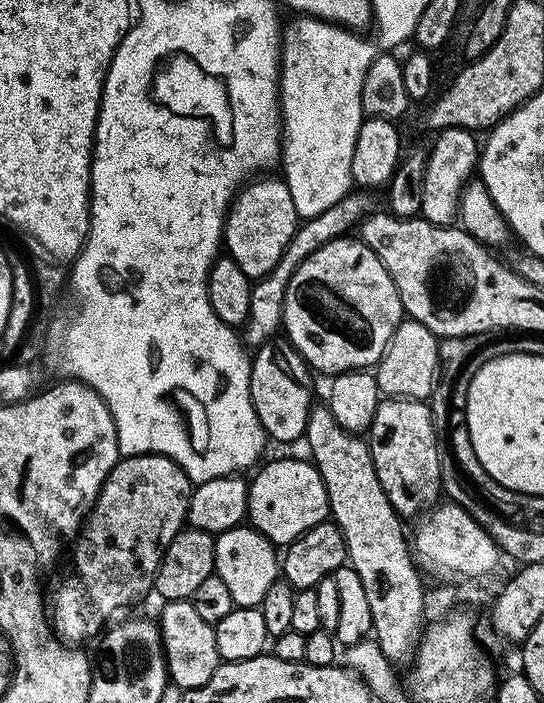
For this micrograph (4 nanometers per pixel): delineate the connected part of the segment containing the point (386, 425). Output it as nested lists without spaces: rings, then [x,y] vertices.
[[[381,399],[366,439],[378,482],[382,482],[390,506],[394,506],[400,517],[419,517],[441,499],[438,442],[431,410],[425,401]]]

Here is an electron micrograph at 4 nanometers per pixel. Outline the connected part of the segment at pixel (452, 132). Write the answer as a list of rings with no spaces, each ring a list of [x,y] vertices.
[[[443,128],[437,136],[434,146],[431,145],[429,151],[426,178],[423,182],[421,217],[430,223],[446,226],[457,219],[460,195],[479,163],[480,144],[477,135],[465,128]]]

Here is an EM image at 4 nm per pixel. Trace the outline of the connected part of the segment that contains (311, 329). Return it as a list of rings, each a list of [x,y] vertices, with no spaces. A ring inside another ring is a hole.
[[[337,238],[314,250],[314,254],[294,270],[290,286],[286,286],[283,331],[287,340],[304,355],[309,368],[317,373],[371,369],[384,356],[394,330],[406,316],[395,282],[378,254],[359,238],[348,239],[352,238]]]

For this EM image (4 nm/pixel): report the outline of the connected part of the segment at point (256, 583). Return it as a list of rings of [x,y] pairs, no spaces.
[[[251,526],[231,528],[216,536],[214,566],[214,574],[226,582],[237,608],[260,608],[267,590],[282,572],[277,545]]]

